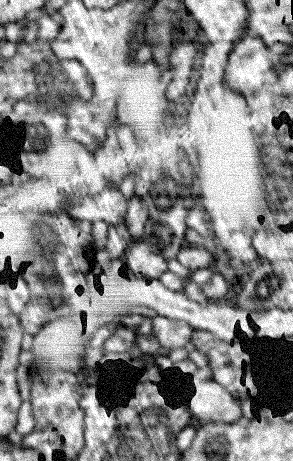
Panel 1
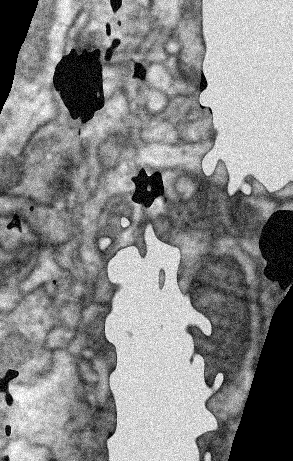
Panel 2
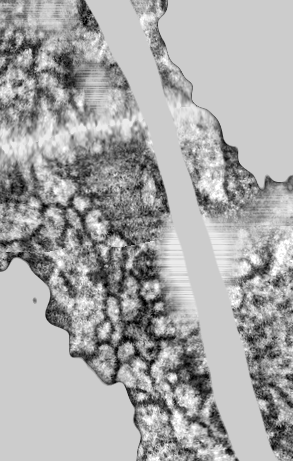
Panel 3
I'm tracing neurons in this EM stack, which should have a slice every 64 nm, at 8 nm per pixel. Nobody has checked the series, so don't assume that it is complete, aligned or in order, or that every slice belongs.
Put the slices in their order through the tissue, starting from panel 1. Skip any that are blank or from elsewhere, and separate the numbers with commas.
1, 2, 3

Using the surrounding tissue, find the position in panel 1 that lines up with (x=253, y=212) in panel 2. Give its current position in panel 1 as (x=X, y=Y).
(x=286, y=286)

